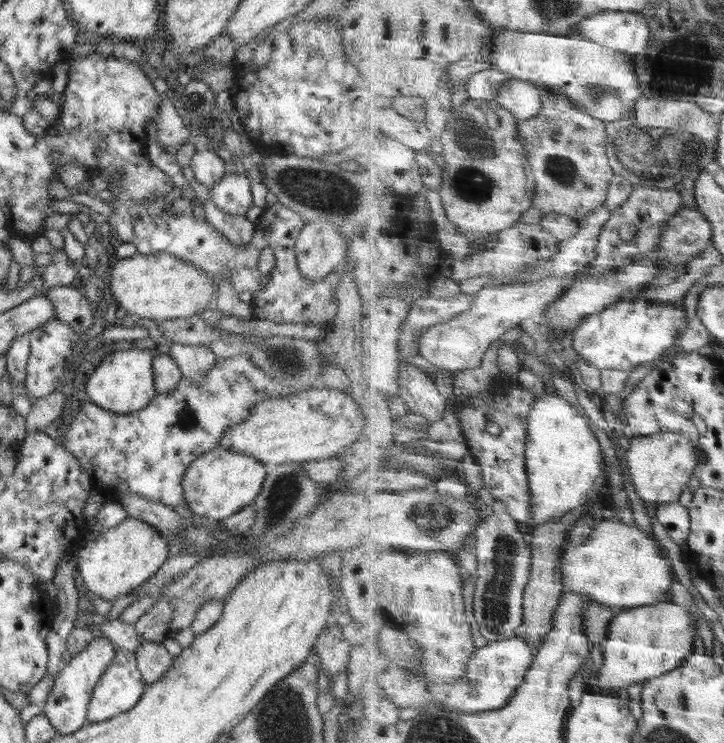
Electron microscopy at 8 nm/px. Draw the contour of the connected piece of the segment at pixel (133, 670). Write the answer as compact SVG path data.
M118 649L115 660L105 668L100 681L94 686L92 697L88 706L87 718L89 723L100 723L112 719L114 716L128 712L144 694L147 684L137 667L135 654Z

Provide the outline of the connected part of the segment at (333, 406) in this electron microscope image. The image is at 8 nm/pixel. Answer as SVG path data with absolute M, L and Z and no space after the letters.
M317 385L287 397L262 398L260 404L248 412L244 422L232 424L224 432L219 445L231 452L252 455L269 467L336 457L344 453L352 442L360 440L362 430L364 415L350 392Z

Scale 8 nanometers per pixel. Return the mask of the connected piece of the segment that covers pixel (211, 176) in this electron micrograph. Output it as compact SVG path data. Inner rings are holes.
M201 147L191 156L190 167L195 173L196 181L208 188L212 188L227 174L227 166L218 153Z

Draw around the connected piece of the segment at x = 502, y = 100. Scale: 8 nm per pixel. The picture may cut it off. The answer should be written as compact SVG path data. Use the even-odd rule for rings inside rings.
M514 78L498 88L498 96L494 100L520 119L528 120L542 112L545 91L540 85Z

